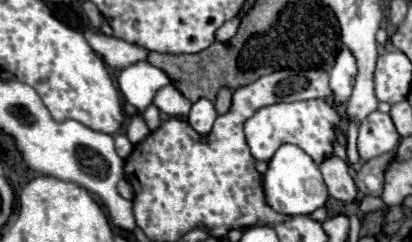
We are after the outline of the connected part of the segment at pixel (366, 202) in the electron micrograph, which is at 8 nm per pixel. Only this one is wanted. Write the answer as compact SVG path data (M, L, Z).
M368 195L368 197L362 197L362 199L358 201L358 205L360 205L360 209L362 209L364 213L376 211L376 209L380 209L380 211L384 211L384 209L386 209L384 201L382 201L380 197L372 197L372 195Z

